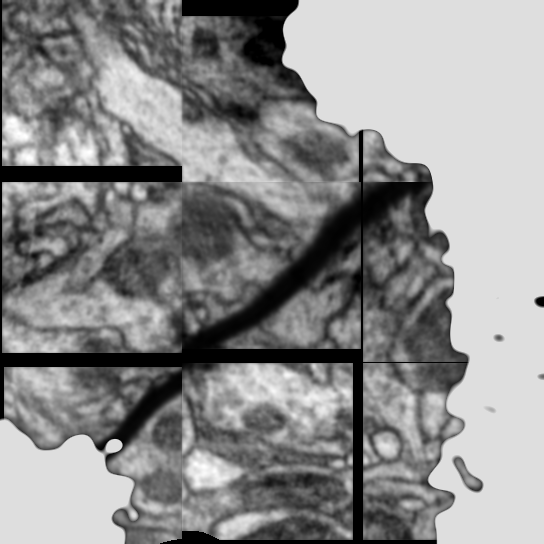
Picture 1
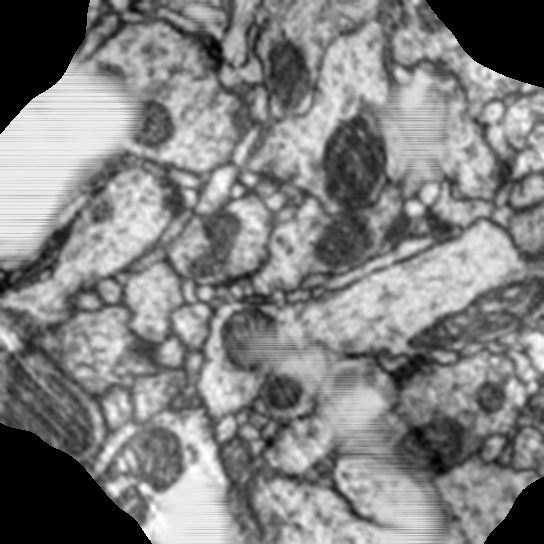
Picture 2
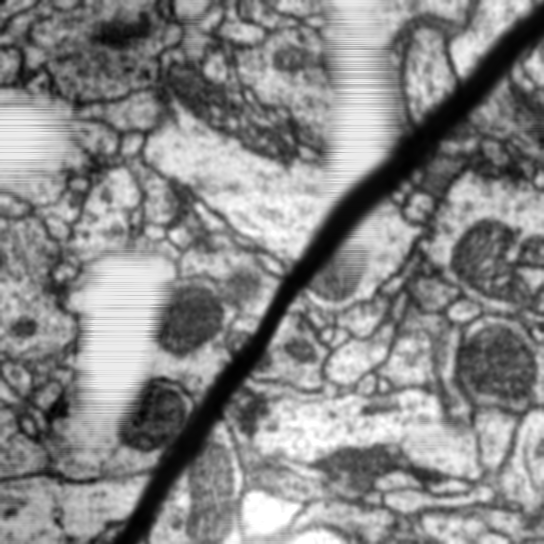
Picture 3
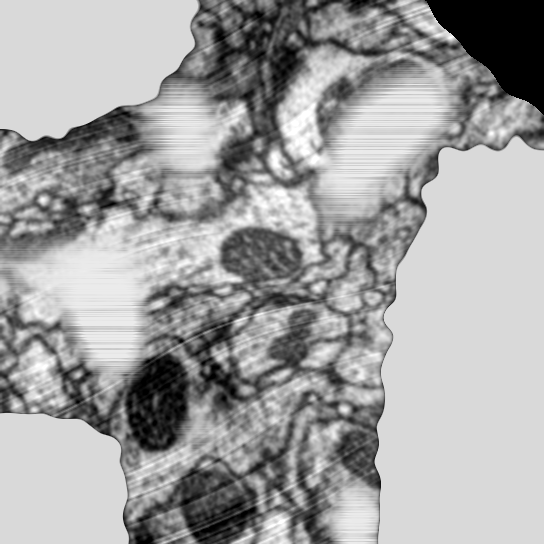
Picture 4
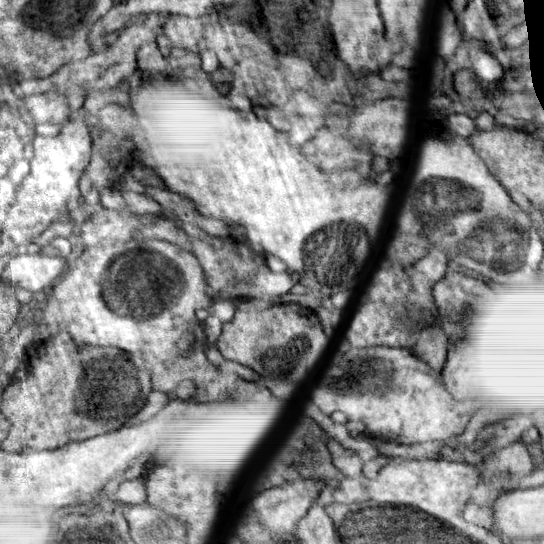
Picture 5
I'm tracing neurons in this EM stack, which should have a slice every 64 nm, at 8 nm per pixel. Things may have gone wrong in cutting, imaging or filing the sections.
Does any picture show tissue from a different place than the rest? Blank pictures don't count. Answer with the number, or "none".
none

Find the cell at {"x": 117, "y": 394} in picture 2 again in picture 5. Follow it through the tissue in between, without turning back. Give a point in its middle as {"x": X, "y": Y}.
{"x": 433, "y": 267}

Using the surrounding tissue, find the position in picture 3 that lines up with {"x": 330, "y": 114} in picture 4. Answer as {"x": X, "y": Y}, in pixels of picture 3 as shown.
{"x": 492, "y": 229}

